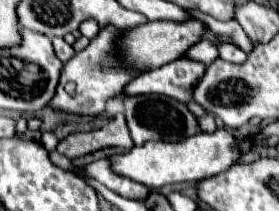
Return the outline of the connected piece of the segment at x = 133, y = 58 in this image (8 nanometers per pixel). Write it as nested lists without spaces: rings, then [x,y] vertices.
[[[185,20],[183,24],[173,22],[145,22],[133,30],[127,30],[119,42],[123,46],[121,56],[129,66],[135,66],[139,70],[151,70],[159,68],[163,64],[169,64],[181,56],[187,54],[187,48],[197,44],[203,38],[203,28],[207,28],[201,20]]]

